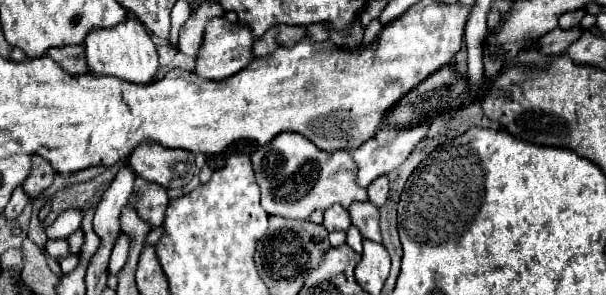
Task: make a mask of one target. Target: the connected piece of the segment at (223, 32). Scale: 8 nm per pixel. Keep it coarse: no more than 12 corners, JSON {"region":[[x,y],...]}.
{"region":[[207,23],[195,73],[221,81],[253,55],[251,27]]}

